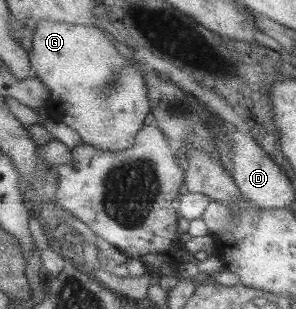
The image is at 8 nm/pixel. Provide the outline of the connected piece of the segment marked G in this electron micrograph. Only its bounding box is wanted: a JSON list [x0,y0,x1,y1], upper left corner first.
[27,20,148,152]

